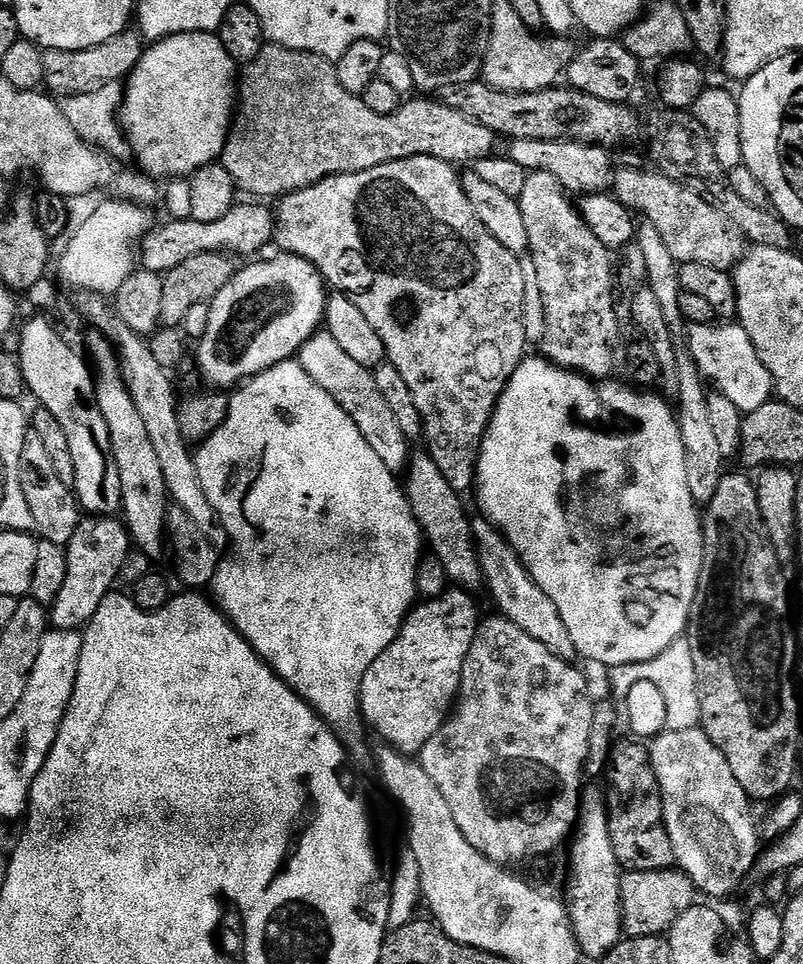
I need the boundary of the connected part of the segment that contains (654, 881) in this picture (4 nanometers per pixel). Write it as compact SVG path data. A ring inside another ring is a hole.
M675 867L645 872L625 871L620 878L620 904L624 907L624 932L634 936L664 936L697 903L698 889L687 873Z

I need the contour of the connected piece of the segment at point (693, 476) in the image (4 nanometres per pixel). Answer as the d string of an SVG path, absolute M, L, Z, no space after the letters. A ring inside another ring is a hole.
M641 219L639 221L636 242L645 255L647 285L658 302L661 303L666 326L670 326L670 338L676 347L676 387L674 395L680 399L678 419L682 430L682 446L686 450L686 482L690 485L690 494L696 500L697 505L707 506L714 498L714 493L718 491L718 482L722 482L722 478L726 475L726 467L724 468L726 457L722 454L722 450L718 446L718 438L714 434L714 429L710 426L710 414L706 410L709 389L706 387L706 381L701 376L688 349L686 321L678 305L678 298L683 291L680 265L673 254L670 253L670 250L667 249L662 234L655 229L654 224L649 220Z

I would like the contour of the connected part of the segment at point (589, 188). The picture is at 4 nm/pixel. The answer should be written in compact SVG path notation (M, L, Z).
M522 138L521 140L508 140L506 155L518 166L529 172L545 172L554 174L558 182L569 193L595 194L608 192L614 184L614 167L612 168L613 153L598 144L583 144L577 140L535 140Z

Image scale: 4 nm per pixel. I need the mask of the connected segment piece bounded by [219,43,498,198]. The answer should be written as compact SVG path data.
M265 43L258 58L243 65L239 73L238 107L234 112L232 127L228 129L226 146L219 163L223 164L226 174L234 178L241 193L249 192L252 198L280 198L289 192L309 188L311 184L321 184L331 176L354 174L395 160L429 156L445 160L453 166L461 166L493 155L495 148L492 147L498 141L497 133L466 118L466 114L441 104L439 99L416 99L401 103L394 114L374 114L374 110L366 106L363 96L342 90L333 61L318 54Z

